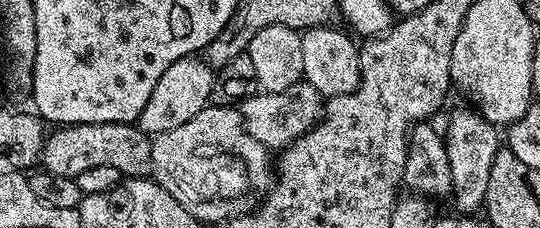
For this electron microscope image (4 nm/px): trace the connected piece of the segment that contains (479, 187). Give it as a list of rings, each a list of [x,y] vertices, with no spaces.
[[[473,107],[455,110],[449,117],[449,126],[444,126],[443,136],[447,147],[447,159],[451,159],[453,180],[451,201],[454,201],[461,211],[477,211],[482,208],[487,179],[491,176],[491,163],[495,163],[495,155],[499,148],[497,133],[498,126],[492,125]]]

